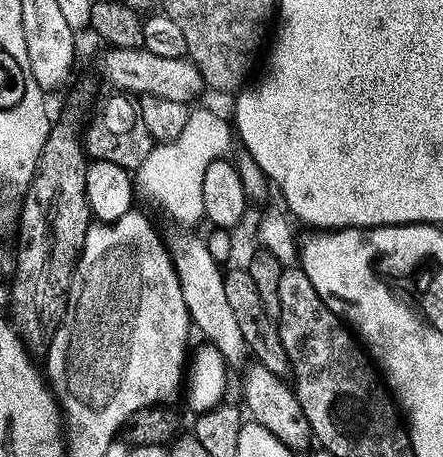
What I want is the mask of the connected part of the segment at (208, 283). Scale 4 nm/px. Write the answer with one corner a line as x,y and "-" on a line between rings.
179,235
169,243
171,260
175,264
175,272
181,285
181,297
185,297
187,312
196,332
204,335
204,340
216,347
227,361
248,358
247,342
241,337
241,328
233,318
233,308
225,297
223,284
224,272
217,260
209,255
202,238
194,239
191,235

